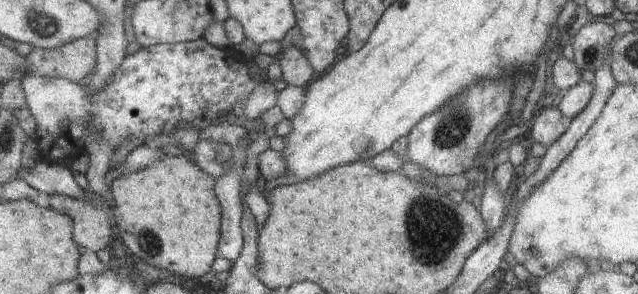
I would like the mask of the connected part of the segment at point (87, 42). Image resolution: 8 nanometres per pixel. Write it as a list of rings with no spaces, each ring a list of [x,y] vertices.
[[[93,33],[69,45],[61,45],[59,49],[33,49],[26,57],[29,61],[29,75],[83,82],[89,73],[97,69],[97,38],[97,33]]]

